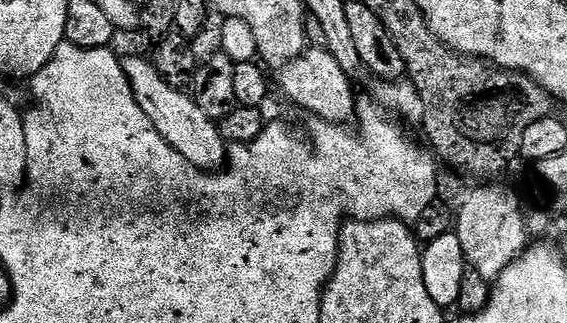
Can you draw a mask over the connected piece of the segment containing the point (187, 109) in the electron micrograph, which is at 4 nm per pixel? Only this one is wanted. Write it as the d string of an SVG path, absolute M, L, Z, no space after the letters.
M125 57L122 63L128 83L134 92L134 100L138 100L138 108L146 112L146 120L154 124L158 136L162 136L162 140L166 140L166 144L170 144L170 148L174 148L178 156L186 156L186 160L190 160L190 164L194 164L200 170L219 171L225 165L230 146L219 134L214 119L206 116L202 108L198 108L191 93L167 82L158 72L155 61L148 59L147 62L144 58Z

